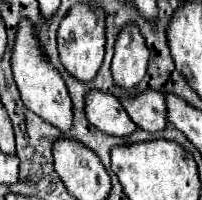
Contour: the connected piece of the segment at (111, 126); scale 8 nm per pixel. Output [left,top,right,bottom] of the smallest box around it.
[85,90,137,138]

